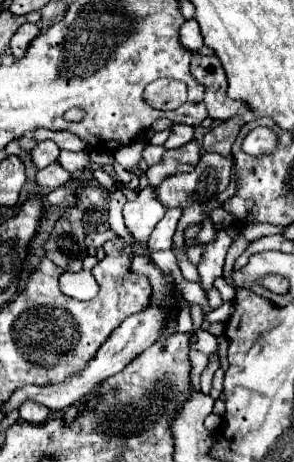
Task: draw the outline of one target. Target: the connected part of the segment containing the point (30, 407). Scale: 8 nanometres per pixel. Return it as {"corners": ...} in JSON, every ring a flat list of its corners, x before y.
{"corners":[[24,401,20,409,20,417,26,423,36,423,36,425,44,423,48,419,48,413,50,413,48,407,42,407,40,403,34,403,34,401]]}

